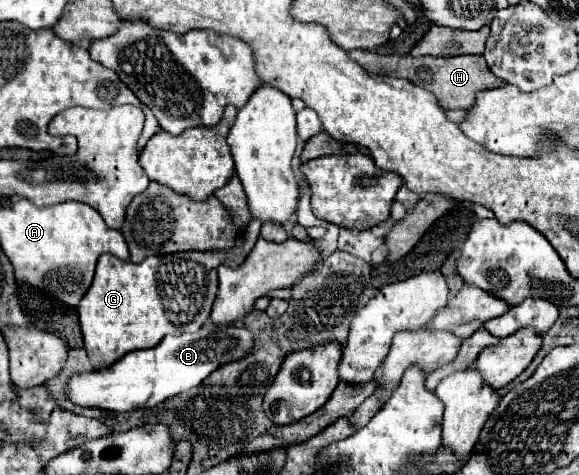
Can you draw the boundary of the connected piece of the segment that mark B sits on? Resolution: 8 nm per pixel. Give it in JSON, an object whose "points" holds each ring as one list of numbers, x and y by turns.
{"points":[[206,323,196,333,166,335,158,347,130,351,116,363,90,373,76,373,64,387,66,397,80,407,98,407,110,411,132,411,156,407,172,395,198,387,210,371,222,363,242,359,252,349,252,333,244,327,220,327]]}

